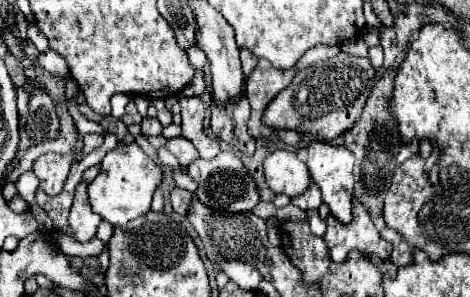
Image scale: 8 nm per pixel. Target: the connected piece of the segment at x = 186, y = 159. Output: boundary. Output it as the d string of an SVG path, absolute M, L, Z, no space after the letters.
M185 137L169 139L169 151L177 155L177 159L179 159L179 163L183 163L183 167L187 167L195 159L199 159L199 153L195 151L193 143L189 139L185 139Z

